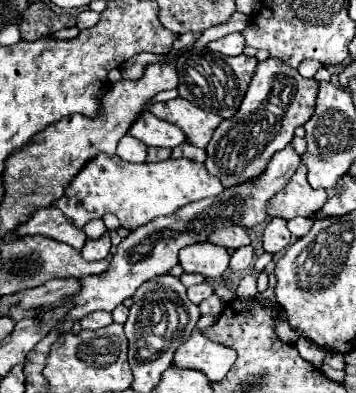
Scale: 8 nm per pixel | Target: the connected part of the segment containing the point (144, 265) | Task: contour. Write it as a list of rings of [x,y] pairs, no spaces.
[[[286,146],[284,150],[276,152],[270,158],[268,168],[256,180],[248,180],[234,188],[224,188],[214,198],[204,198],[196,204],[188,204],[188,206],[180,208],[180,212],[176,212],[176,216],[156,218],[156,220],[132,230],[130,236],[118,244],[118,252],[114,254],[108,272],[82,278],[80,282],[84,284],[84,292],[80,292],[80,296],[70,296],[60,302],[60,304],[66,304],[68,300],[72,300],[72,304],[74,304],[74,308],[68,312],[66,320],[84,318],[86,314],[96,312],[96,310],[112,312],[126,298],[132,298],[136,288],[142,282],[148,282],[162,274],[168,274],[170,268],[180,264],[180,260],[178,260],[180,248],[188,246],[188,244],[196,244],[196,242],[206,242],[208,236],[218,228],[224,228],[228,224],[242,226],[242,228],[256,228],[256,226],[264,224],[268,220],[268,212],[266,212],[268,202],[272,200],[272,196],[276,192],[280,192],[280,188],[284,188],[284,184],[294,176],[298,166],[300,166],[300,154],[296,154],[292,150],[292,146]]]

